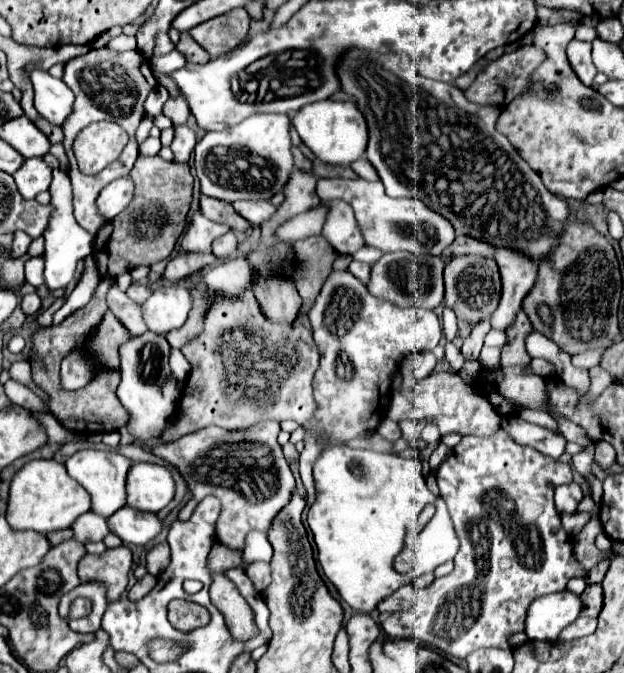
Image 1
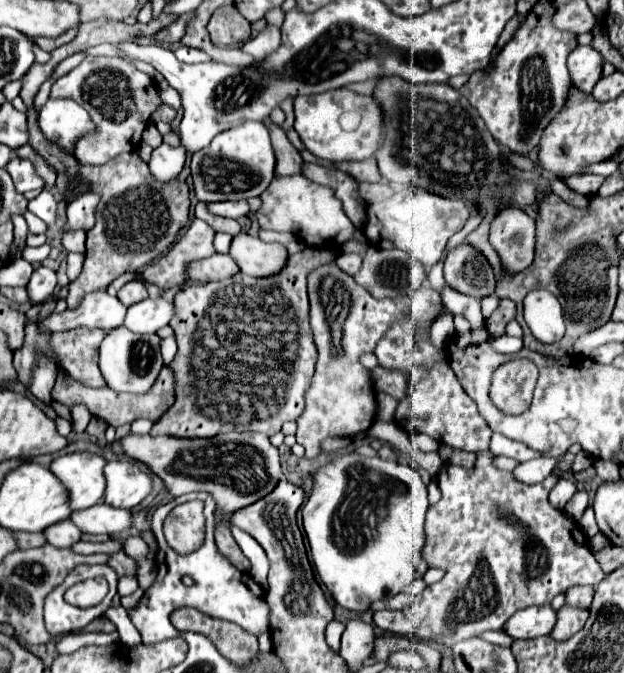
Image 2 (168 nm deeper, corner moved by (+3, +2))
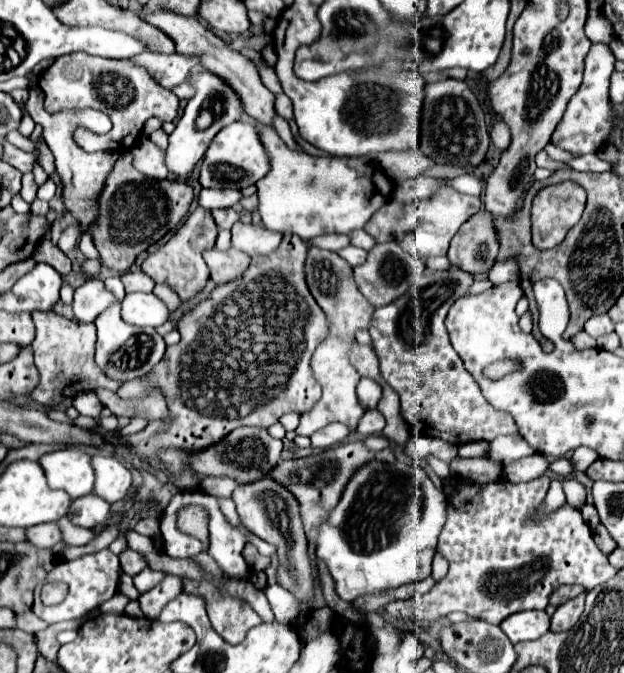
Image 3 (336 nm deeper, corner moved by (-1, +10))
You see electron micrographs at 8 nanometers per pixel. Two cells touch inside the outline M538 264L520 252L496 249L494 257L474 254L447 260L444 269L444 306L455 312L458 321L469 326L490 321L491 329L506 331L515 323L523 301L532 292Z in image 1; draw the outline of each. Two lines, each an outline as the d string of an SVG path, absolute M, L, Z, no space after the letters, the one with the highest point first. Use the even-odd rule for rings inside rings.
M496 249L494 259L502 280L501 300L490 319L491 329L506 331L515 323L523 301L532 292L538 275L538 264L520 252Z
M474 254L447 260L444 269L444 306L455 312L458 321L469 326L482 321L490 321L501 300L502 280L497 261L494 257Z

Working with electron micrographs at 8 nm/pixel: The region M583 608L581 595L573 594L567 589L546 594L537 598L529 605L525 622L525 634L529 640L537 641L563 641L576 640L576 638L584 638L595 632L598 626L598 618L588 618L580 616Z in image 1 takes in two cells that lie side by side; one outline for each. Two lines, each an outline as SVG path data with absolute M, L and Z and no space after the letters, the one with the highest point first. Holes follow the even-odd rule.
M567 589L541 596L529 605L524 633L529 640L558 641L561 630L579 617L582 608L581 595Z
M580 616L576 620L561 630L558 641L568 642L576 638L584 638L595 632L598 626L598 618L588 618Z

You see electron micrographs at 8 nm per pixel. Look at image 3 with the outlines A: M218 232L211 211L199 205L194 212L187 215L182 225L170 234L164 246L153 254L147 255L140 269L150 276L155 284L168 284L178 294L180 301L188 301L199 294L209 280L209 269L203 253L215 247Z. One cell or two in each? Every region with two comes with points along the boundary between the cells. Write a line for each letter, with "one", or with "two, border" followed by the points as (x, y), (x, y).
A: one

